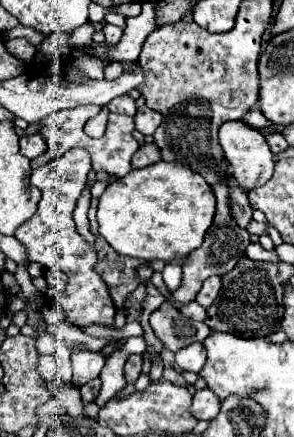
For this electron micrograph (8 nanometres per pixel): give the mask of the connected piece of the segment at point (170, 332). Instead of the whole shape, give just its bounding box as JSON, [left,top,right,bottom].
[149,302,211,352]

